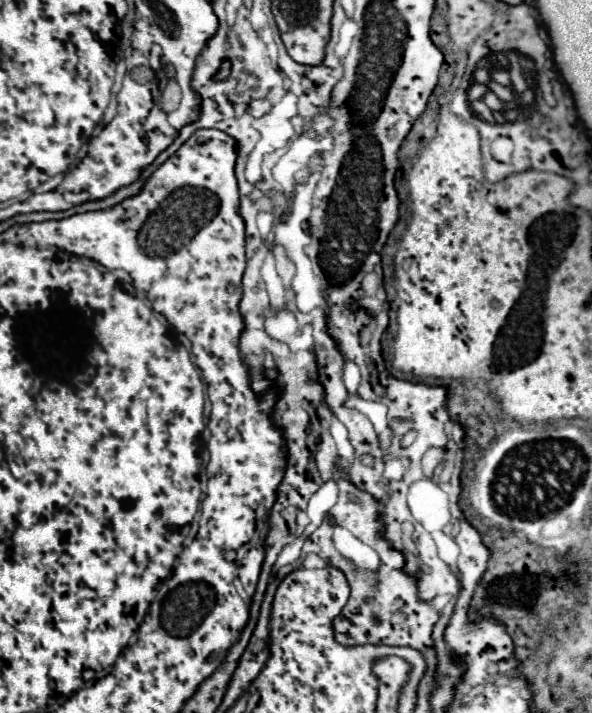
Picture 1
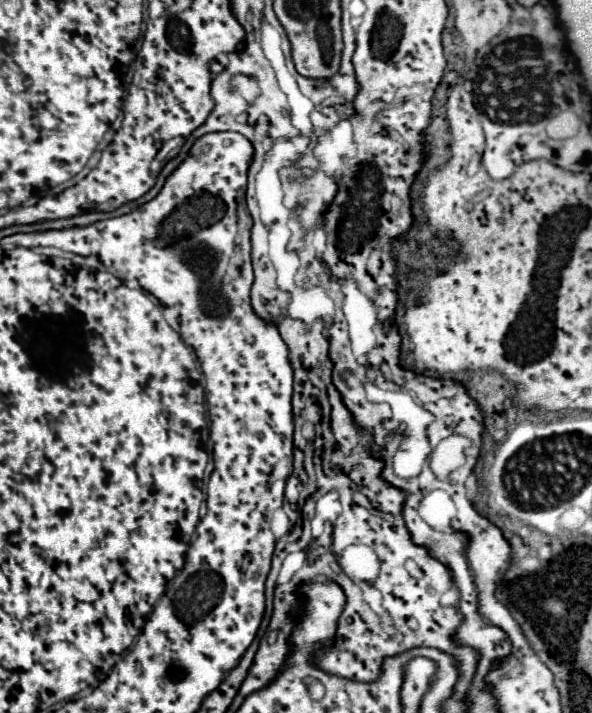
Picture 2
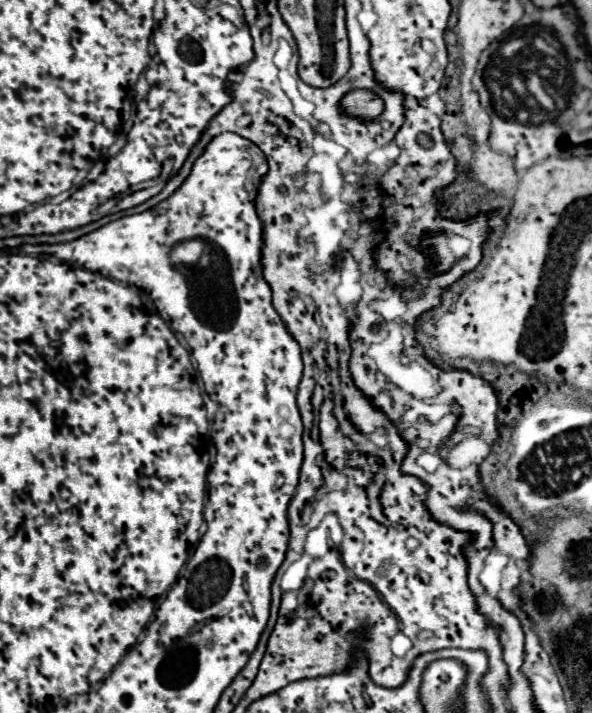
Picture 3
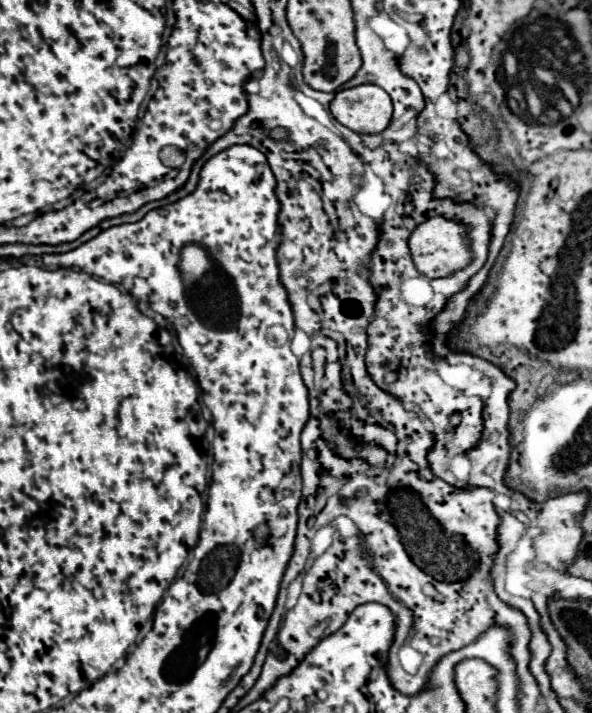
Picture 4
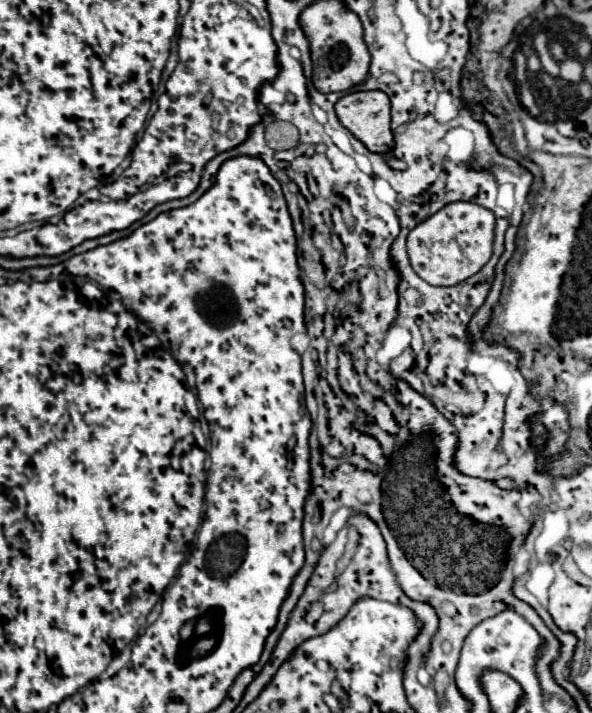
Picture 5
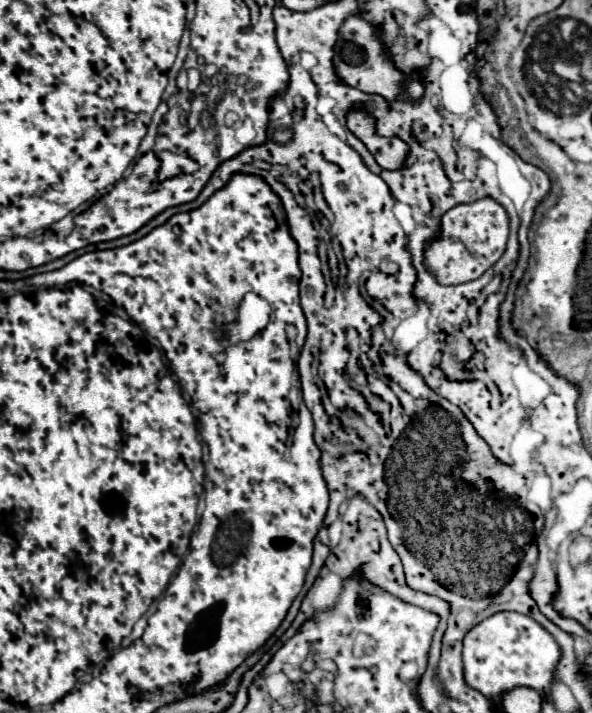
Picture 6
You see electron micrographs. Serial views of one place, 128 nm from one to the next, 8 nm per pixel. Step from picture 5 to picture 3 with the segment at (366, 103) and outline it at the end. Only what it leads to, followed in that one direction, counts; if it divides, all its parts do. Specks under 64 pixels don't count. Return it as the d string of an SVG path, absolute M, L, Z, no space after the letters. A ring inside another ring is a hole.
M366 88L350 90L342 100L340 100L340 112L344 112L350 118L358 118L362 122L372 122L384 112L384 100Z

